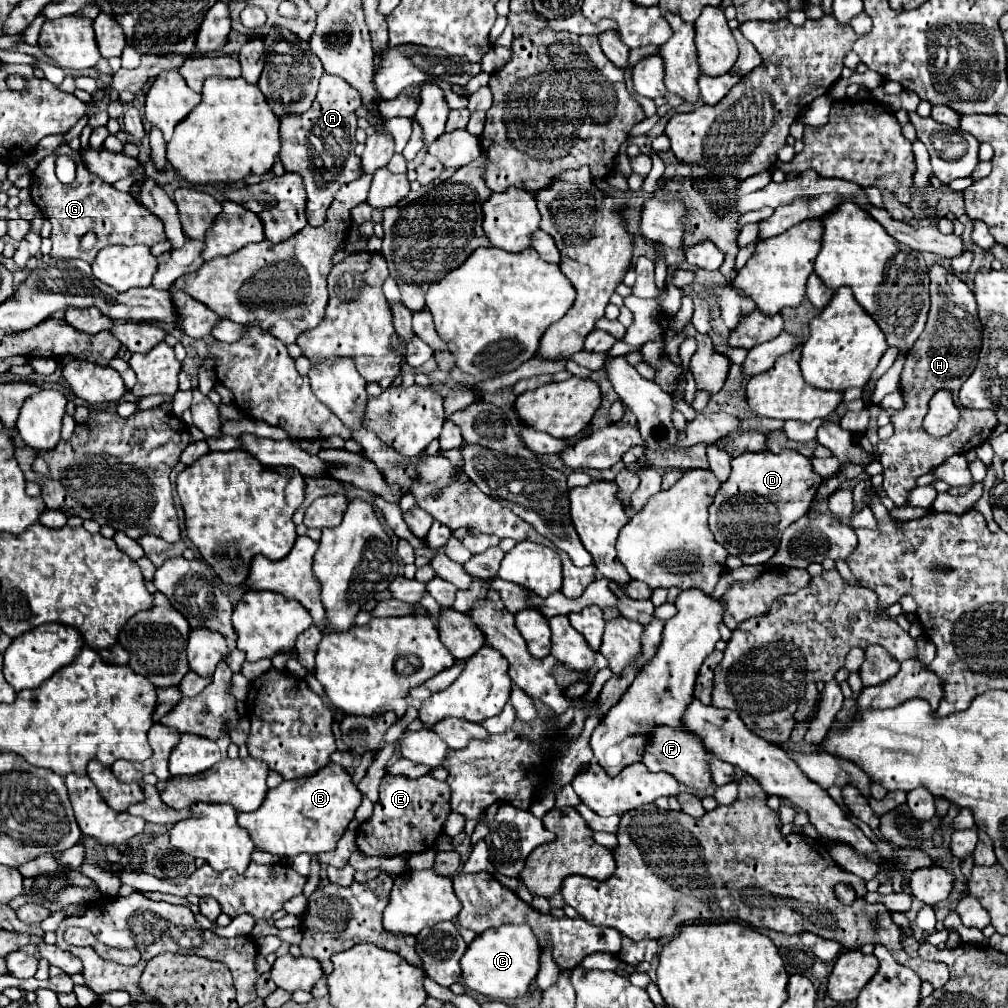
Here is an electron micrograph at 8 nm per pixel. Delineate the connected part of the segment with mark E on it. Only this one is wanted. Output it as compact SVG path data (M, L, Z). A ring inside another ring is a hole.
M385 775L379 789L379 801L375 803L375 811L371 819L361 823L357 831L357 845L365 855L379 857L427 851L441 835L443 821L449 813L449 785L445 781L437 781L431 775L423 775L419 779Z

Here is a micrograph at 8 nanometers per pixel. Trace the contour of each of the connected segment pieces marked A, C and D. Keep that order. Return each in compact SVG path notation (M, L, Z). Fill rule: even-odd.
M325 73L319 81L317 97L311 109L303 115L291 115L281 119L281 151L279 159L285 171L299 173L307 189L307 221L311 227L319 227L327 219L327 209L335 199L339 187L347 181L355 181L361 175L361 159L353 153L357 115L355 109L361 105L359 93L347 85L341 77ZM291 139L331 139L327 147L321 149L291 149Z
M501 925L477 935L467 953L461 957L461 981L467 989L477 991L489 999L509 1003L527 993L529 983L539 969L539 943L529 925Z
M771 451L743 453L735 459L731 459L729 479L723 481L719 487L719 493L715 493L715 499L709 507L709 527L711 527L717 543L721 543L731 555L743 555L743 563L761 565L767 561L767 557L771 553L775 553L783 531L793 521L797 521L799 517L805 515L819 485L821 485L821 477L813 473L811 461L797 451L781 451L777 455Z

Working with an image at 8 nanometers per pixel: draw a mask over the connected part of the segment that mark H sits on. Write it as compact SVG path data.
M933 265L929 271L931 283L931 309L927 317L925 331L915 341L913 349L907 355L907 363L901 375L901 395L907 403L907 409L901 413L895 413L891 417L891 423L895 427L895 433L891 439L879 443L877 455L883 465L883 485L881 489L887 493L887 497L895 505L905 505L907 493L915 487L915 479L929 473L929 469L941 465L947 457L961 453L965 455L971 449L977 449L983 445L991 431L995 429L995 413L991 409L961 409L961 421L949 433L947 437L933 439L923 431L923 417L927 413L927 403L931 395L937 389L949 389L953 393L953 399L959 401L959 389L963 381L975 371L979 349L981 349L981 321L977 313L977 303L973 297L973 291L965 281L959 277L947 273L947 269Z

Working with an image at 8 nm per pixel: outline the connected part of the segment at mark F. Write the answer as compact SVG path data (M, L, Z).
M659 725L659 729L651 729L651 745L647 745L647 749L643 751L643 763L649 771L665 771L673 775L679 783L699 791L707 789L707 785L711 783L709 757L711 753L705 751L699 737L683 729L667 729L665 725Z

